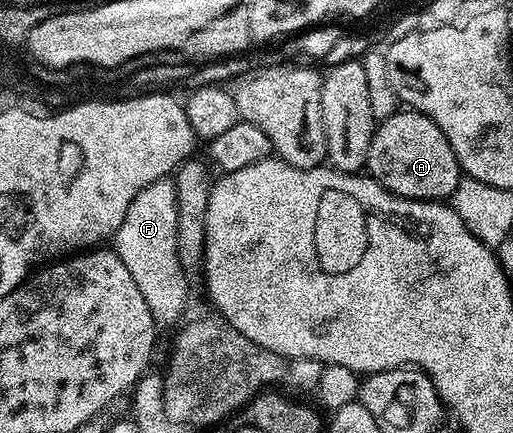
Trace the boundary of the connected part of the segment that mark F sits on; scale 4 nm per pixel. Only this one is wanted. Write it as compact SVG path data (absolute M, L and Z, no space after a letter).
M168 177L143 188L143 192L131 200L131 208L127 208L127 216L123 216L123 224L117 229L116 242L115 252L119 260L123 260L127 272L131 272L135 284L139 284L139 292L143 292L143 300L147 300L147 308L151 308L154 319L169 322L183 313L185 301L189 298L189 282L185 279L186 267L177 251L177 187Z

